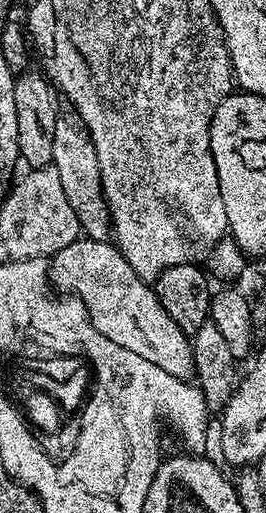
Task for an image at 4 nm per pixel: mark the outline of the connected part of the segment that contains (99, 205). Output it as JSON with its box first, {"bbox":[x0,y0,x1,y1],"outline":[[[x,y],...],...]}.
{"bbox":[51,117,112,241],"outline":[[[65,117],[58,118],[51,165],[59,172],[64,195],[80,221],[84,236],[88,239],[107,241],[112,232],[112,212],[102,189],[98,159],[100,152],[94,140],[90,139],[80,126],[77,127],[65,120]]]}

